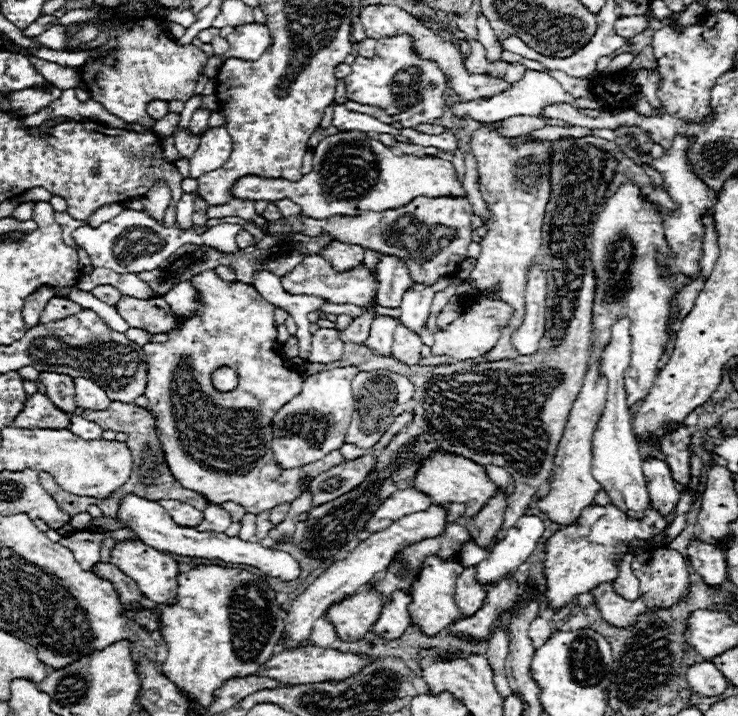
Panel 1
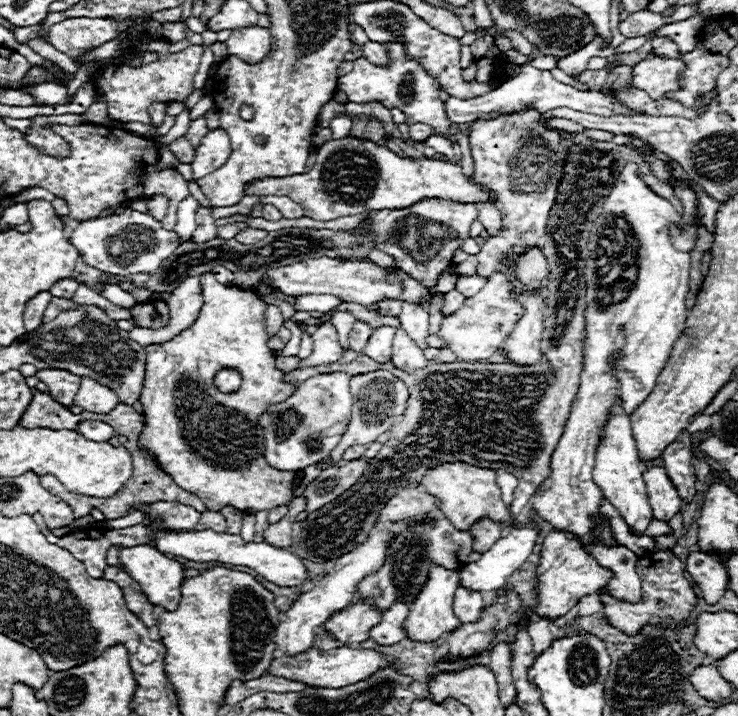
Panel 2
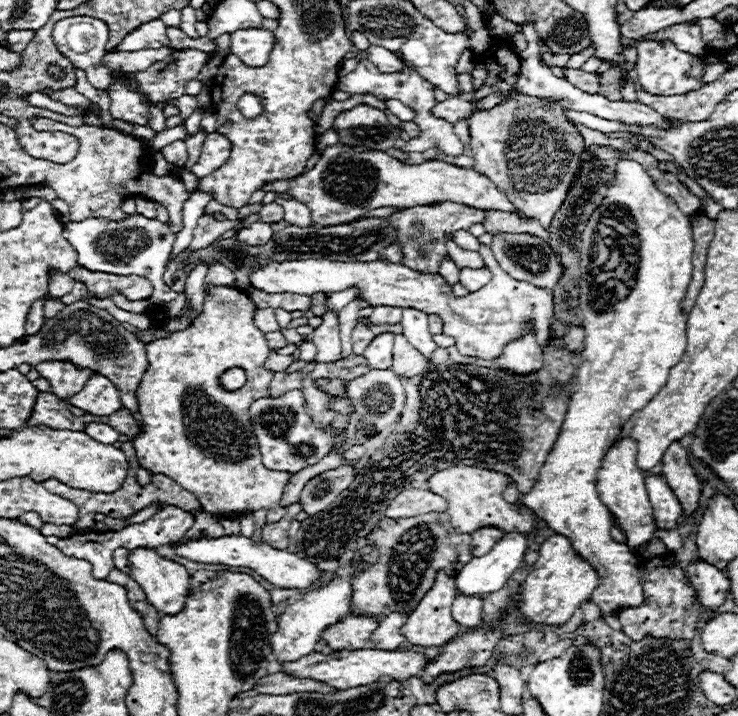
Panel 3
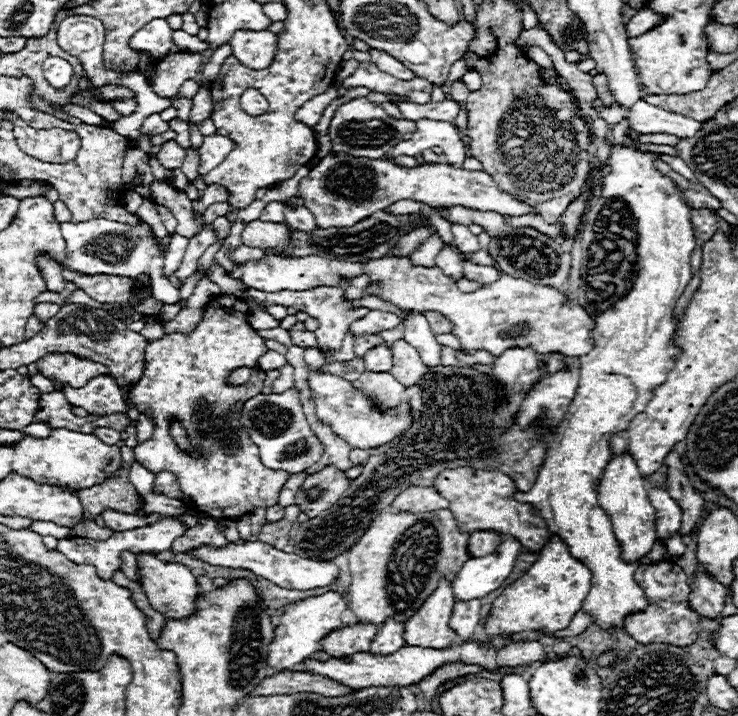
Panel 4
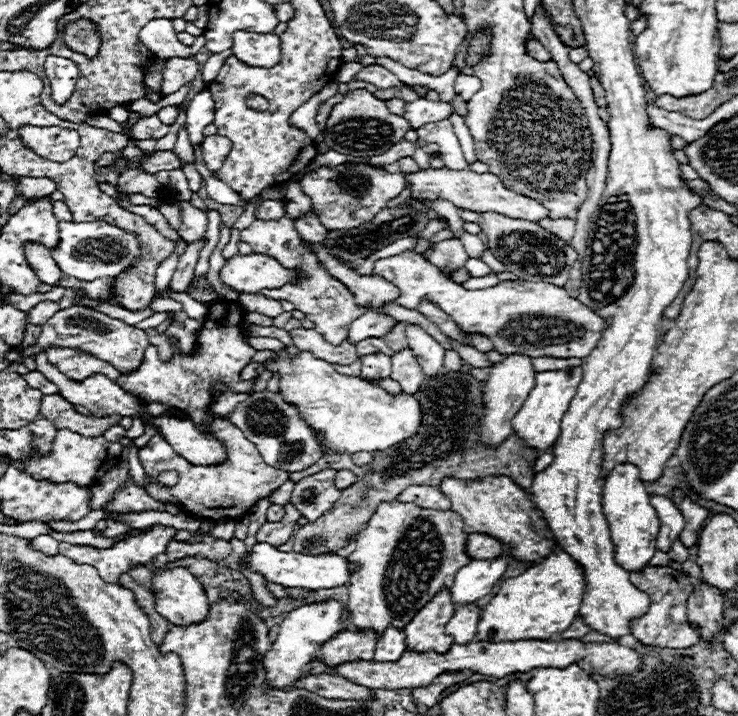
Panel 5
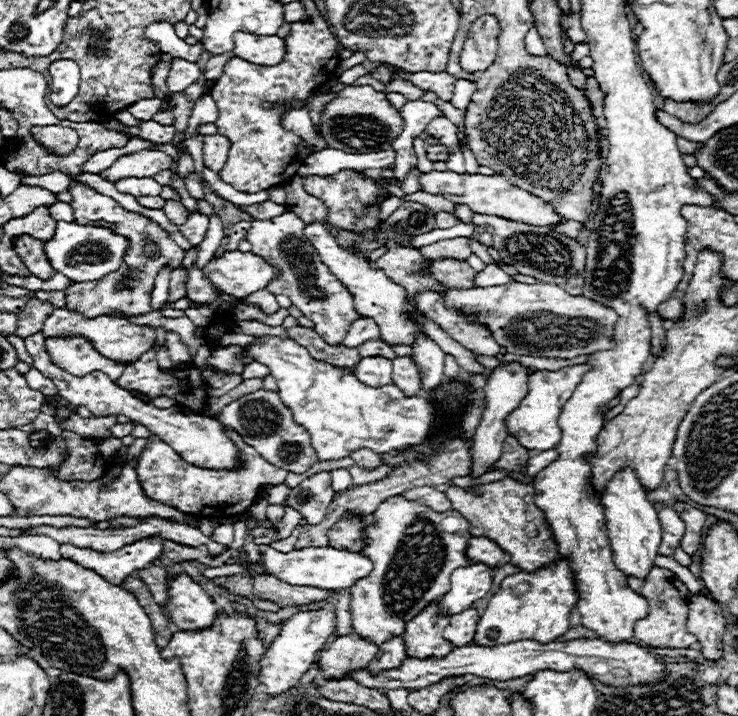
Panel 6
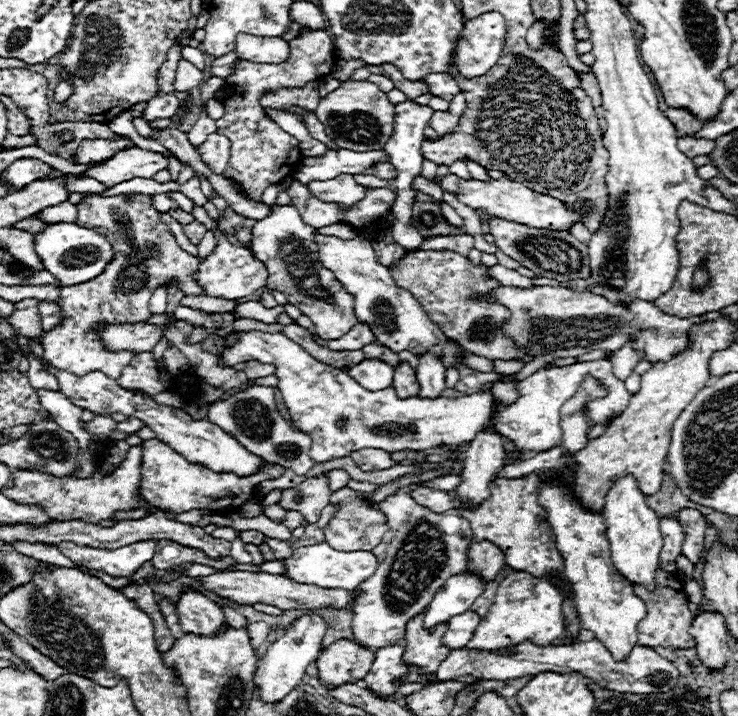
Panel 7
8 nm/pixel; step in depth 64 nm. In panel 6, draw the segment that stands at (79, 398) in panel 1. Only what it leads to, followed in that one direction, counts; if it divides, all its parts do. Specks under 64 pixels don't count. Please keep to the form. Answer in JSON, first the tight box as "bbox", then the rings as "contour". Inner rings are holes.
{"bbox":[24,332,242,470],"contour":[[[38,332],[34,336],[24,338],[26,342],[26,350],[34,360],[34,366],[48,378],[54,380],[58,394],[72,406],[86,406],[94,416],[118,416],[124,414],[134,422],[144,424],[154,436],[162,438],[162,442],[170,444],[174,450],[178,450],[178,454],[182,454],[182,458],[186,458],[186,462],[194,462],[194,466],[206,466],[206,468],[214,468],[214,470],[236,470],[242,466],[242,458],[240,458],[240,450],[238,446],[226,436],[224,428],[208,416],[196,416],[192,414],[188,408],[156,408],[152,404],[150,398],[138,394],[138,392],[130,392],[120,388],[118,384],[114,384],[106,374],[102,372],[92,372],[88,376],[72,376],[64,370],[60,370],[58,366],[54,366],[46,354],[44,348],[44,334]]]}

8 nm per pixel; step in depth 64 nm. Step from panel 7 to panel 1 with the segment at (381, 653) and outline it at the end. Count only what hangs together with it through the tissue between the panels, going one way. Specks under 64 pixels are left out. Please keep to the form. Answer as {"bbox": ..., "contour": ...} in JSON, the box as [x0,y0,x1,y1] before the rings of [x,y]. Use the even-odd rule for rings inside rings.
{"bbox":[372,592,412,640],"contour":[[[394,592],[392,600],[382,606],[382,614],[380,614],[378,622],[372,626],[374,634],[384,640],[400,638],[410,624],[410,614],[408,614],[410,600],[412,600],[410,594]]]}

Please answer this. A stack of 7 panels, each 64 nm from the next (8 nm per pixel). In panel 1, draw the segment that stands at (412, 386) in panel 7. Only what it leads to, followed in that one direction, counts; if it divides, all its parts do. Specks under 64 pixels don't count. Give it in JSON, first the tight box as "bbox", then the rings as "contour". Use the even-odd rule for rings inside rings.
{"bbox":[392,324,422,366],"contour":[[[398,324],[398,326],[396,326],[396,332],[394,332],[392,356],[394,356],[398,362],[402,362],[402,364],[416,366],[416,364],[420,364],[420,360],[422,360],[420,348],[422,348],[420,336],[416,336],[414,332],[410,332],[410,330],[406,330],[402,324]]]}

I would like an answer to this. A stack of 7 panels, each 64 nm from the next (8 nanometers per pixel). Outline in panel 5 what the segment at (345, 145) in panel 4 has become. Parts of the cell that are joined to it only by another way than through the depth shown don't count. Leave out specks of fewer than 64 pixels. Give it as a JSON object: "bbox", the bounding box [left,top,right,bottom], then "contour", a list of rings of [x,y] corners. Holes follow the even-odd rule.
{"bbox":[324,90,410,156],"contour":[[[354,90],[344,94],[342,102],[334,104],[326,122],[324,138],[328,148],[336,152],[352,154],[352,156],[376,156],[386,152],[396,142],[400,142],[408,130],[410,130],[410,124],[402,116],[390,114],[384,100],[376,98],[368,90]]]}

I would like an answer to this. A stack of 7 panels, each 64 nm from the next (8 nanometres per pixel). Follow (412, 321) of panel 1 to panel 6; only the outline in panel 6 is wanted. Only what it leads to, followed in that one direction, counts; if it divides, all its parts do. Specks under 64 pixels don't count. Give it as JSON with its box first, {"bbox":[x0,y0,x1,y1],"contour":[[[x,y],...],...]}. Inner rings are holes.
{"bbox":[412,336,444,392],"contour":[[[418,336],[416,344],[412,346],[414,356],[416,356],[416,368],[420,374],[422,390],[432,392],[444,382],[444,352],[436,342],[430,338]]]}

